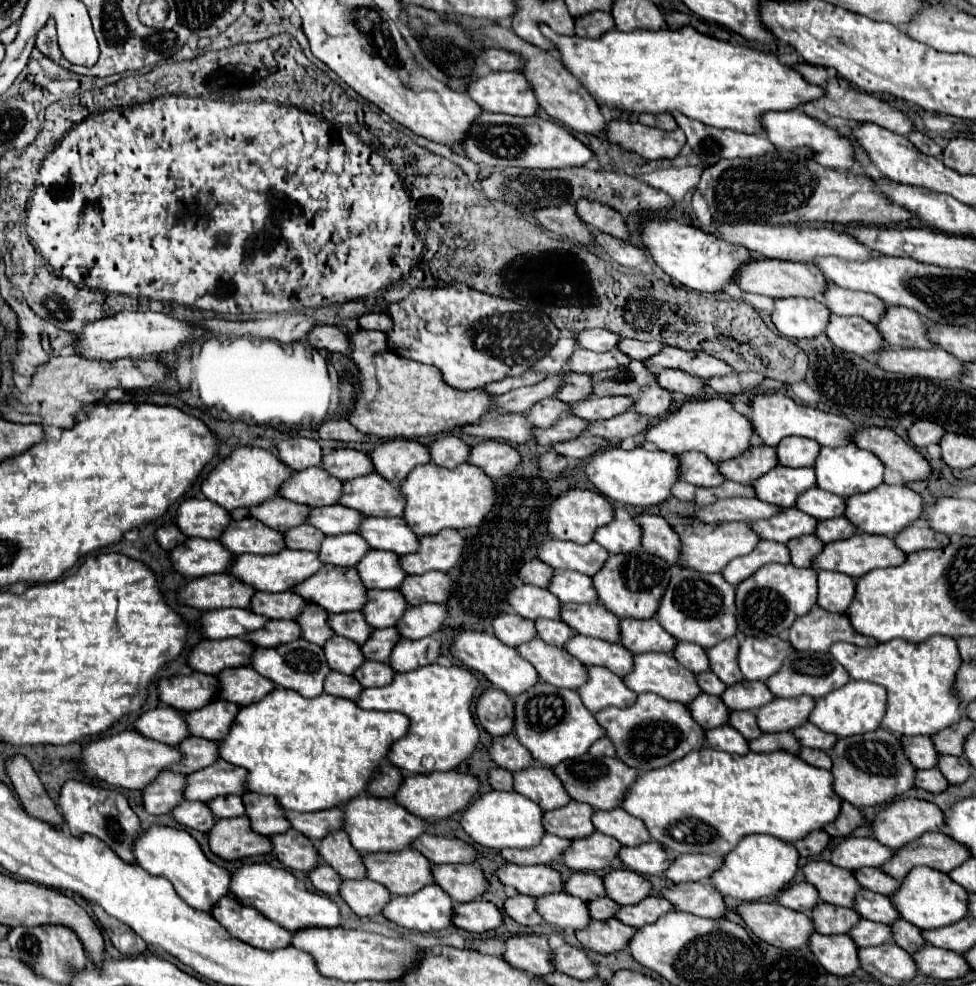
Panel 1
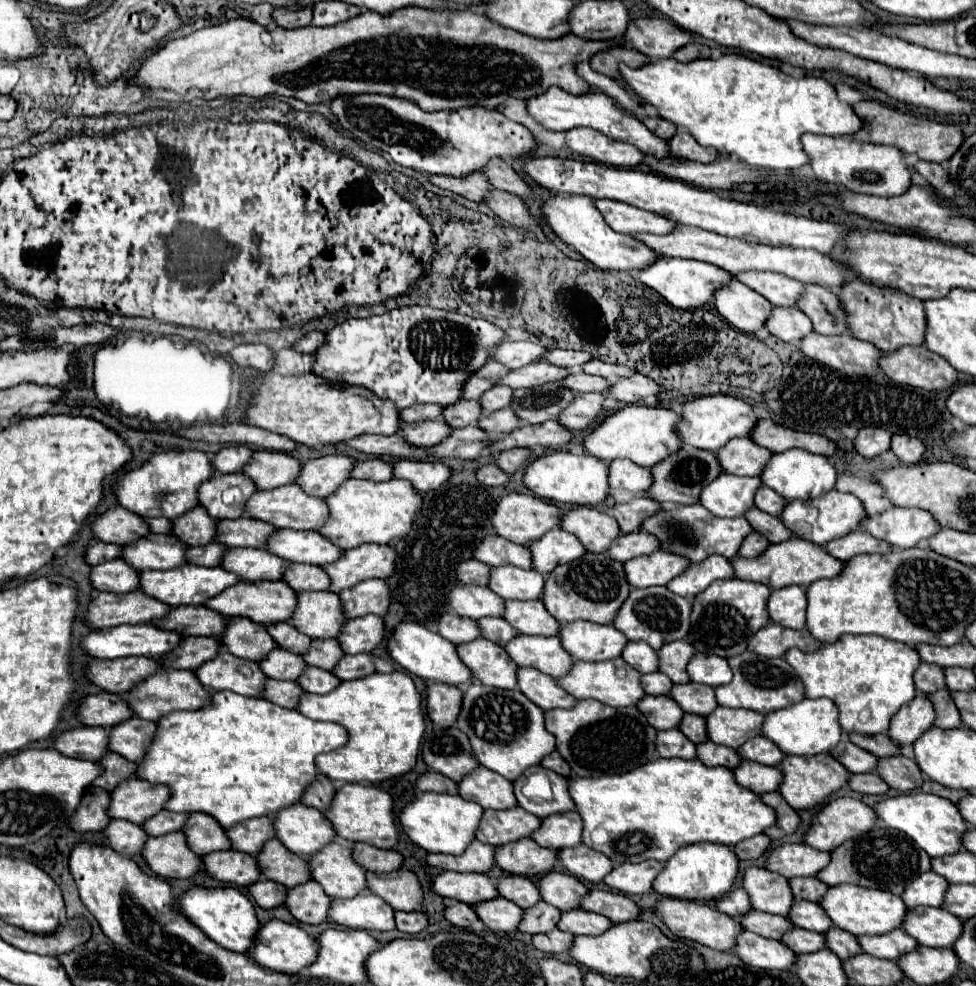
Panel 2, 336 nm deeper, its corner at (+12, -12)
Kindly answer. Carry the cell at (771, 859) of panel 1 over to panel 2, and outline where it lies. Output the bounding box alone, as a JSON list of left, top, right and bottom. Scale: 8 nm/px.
[654,842,740,902]

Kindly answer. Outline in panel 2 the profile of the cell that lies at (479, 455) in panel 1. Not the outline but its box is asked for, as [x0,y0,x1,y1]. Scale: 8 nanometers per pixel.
[394,460,452,492]

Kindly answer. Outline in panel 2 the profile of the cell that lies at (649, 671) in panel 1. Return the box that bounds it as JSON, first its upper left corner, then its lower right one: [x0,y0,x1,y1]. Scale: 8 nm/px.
[558,658,646,708]

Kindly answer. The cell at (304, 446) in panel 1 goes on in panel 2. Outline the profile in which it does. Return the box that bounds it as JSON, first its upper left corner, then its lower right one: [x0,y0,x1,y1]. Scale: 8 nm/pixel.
[212,446,256,474]

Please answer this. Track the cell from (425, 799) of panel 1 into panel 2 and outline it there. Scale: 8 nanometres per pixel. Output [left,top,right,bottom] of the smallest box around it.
[326,784,400,848]

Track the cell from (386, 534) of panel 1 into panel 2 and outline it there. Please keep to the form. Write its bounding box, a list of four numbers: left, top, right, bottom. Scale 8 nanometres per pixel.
[266,530,340,564]

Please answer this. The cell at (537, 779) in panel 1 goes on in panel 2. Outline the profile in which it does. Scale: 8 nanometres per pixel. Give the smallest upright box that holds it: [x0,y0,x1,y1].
[458,768,518,810]

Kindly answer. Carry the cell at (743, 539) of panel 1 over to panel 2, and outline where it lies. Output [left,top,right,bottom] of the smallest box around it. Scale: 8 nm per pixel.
[624,550,692,588]

